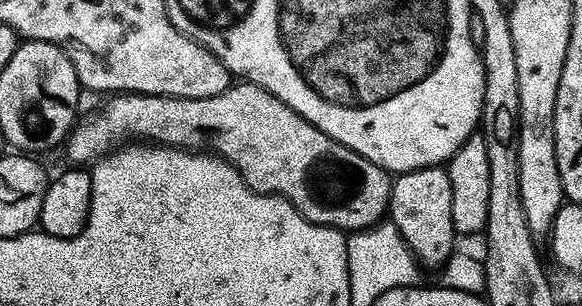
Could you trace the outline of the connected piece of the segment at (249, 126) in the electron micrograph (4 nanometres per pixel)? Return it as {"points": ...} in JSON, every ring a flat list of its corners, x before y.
{"points":[[236,82,214,98,174,98,173,96,142,96,139,92,112,94,93,116,73,127,67,141,68,156,76,166,91,166,109,152,132,142,151,142,156,146,182,148,201,154,215,154,228,161,240,177,255,192,280,196,288,200,310,222,341,230,345,234,371,228,385,219,392,180,385,169,379,168,362,154,332,140,306,118,302,118,286,102,274,98,262,86]]}

